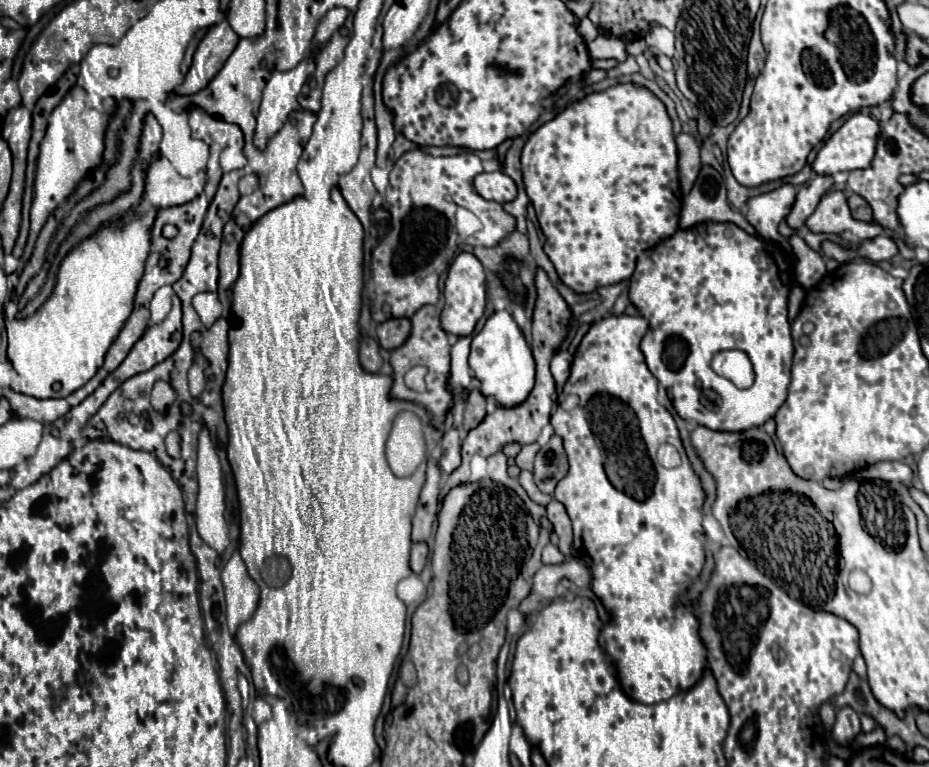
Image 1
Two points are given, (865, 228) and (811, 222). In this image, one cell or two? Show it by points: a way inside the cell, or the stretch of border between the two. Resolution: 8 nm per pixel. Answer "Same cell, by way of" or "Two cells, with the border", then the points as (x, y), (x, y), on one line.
Same cell, by way of (838, 226)

